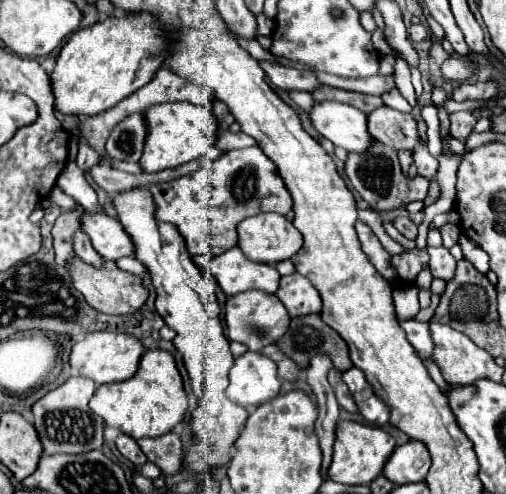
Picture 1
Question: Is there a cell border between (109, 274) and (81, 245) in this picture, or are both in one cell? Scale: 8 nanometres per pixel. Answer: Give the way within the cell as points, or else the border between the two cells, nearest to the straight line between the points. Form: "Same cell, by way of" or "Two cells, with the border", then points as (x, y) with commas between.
Two cells, with the border (74, 256), (97, 268), (102, 268), (105, 260)

